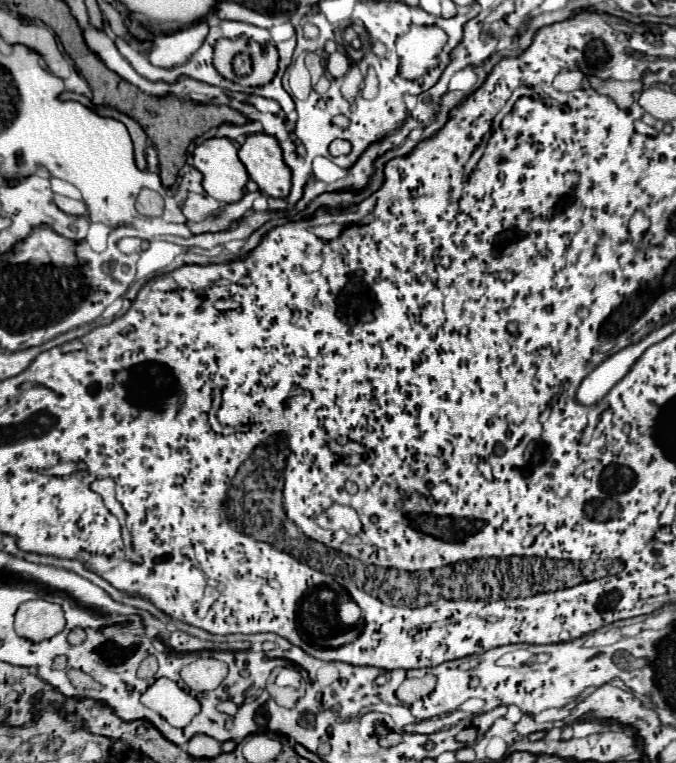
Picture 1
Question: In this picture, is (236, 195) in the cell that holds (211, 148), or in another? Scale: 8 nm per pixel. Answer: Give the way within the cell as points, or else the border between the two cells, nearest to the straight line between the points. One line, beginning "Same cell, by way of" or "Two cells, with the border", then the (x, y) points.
Same cell, by way of (222, 174)

